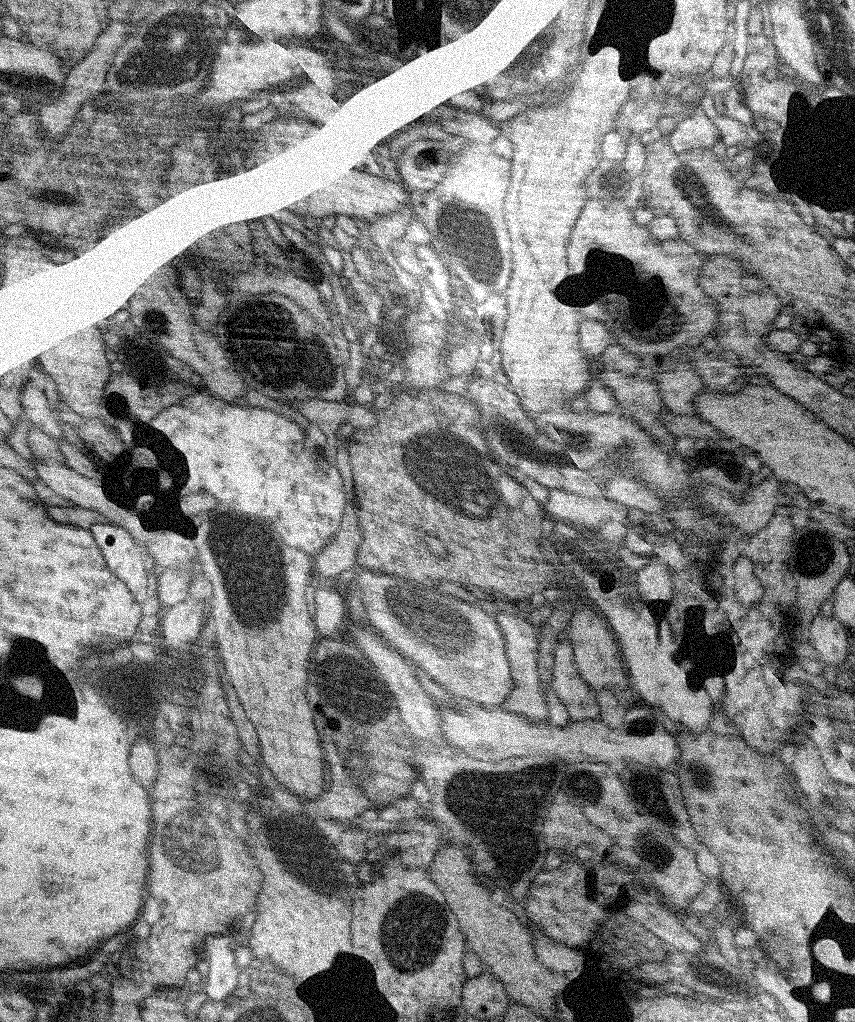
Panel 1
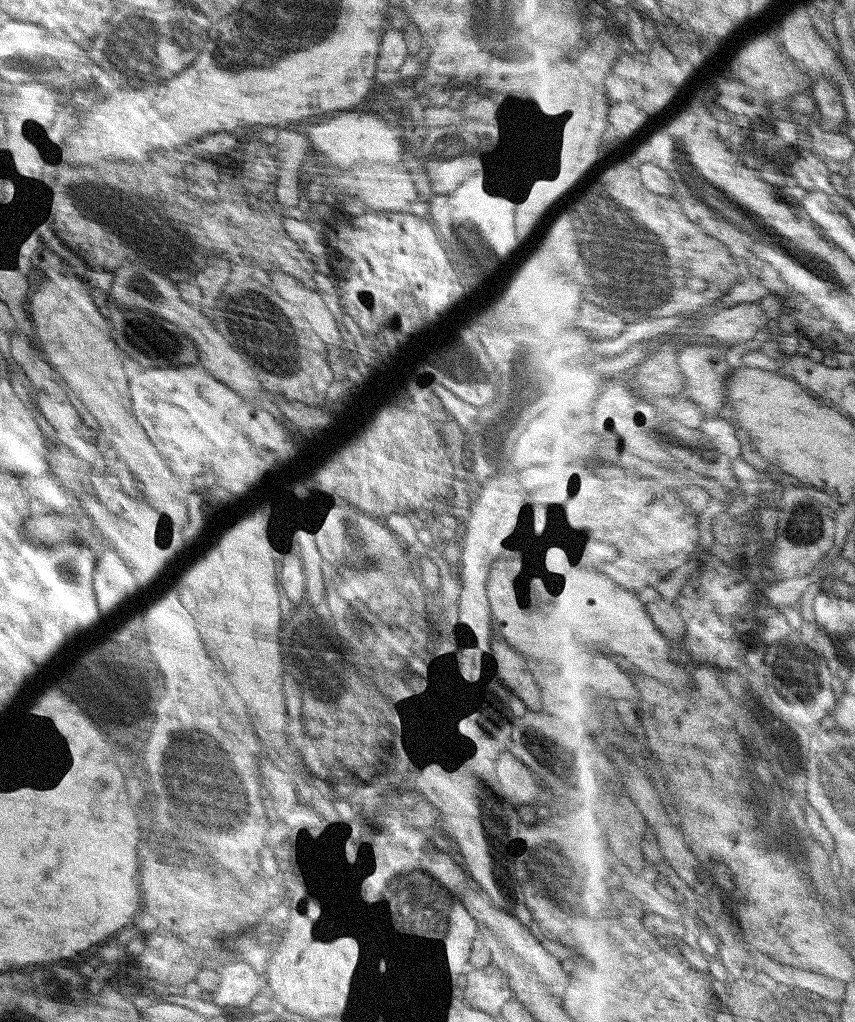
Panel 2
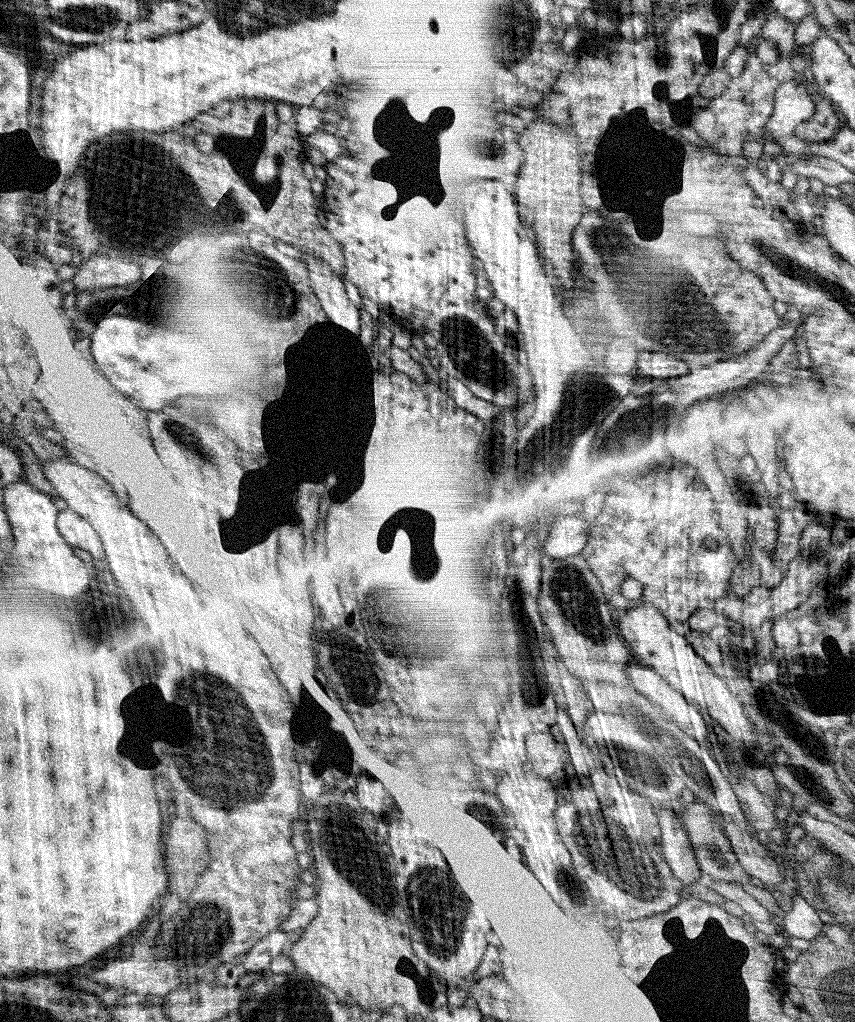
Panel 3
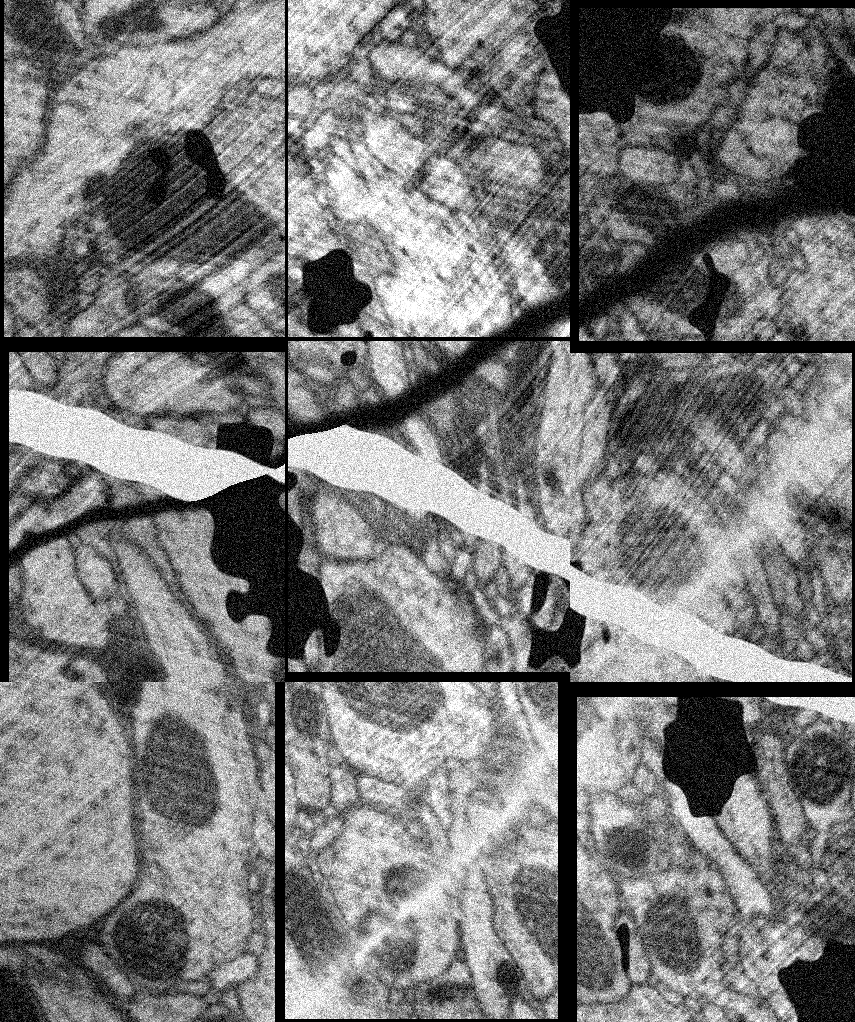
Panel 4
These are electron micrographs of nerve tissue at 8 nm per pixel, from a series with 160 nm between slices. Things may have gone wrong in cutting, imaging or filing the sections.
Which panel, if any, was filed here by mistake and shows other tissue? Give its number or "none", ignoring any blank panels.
none

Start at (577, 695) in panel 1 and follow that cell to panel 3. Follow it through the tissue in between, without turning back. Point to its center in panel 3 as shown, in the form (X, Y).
(571, 696)

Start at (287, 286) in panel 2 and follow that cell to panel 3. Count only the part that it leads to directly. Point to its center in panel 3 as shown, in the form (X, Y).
(330, 289)

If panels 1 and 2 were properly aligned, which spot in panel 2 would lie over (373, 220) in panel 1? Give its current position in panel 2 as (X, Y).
(350, 202)

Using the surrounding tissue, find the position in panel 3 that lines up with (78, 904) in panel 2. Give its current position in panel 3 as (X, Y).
(86, 903)

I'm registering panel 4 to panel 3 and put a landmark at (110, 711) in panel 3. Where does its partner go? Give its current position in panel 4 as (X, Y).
(86, 744)

